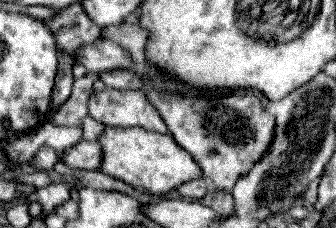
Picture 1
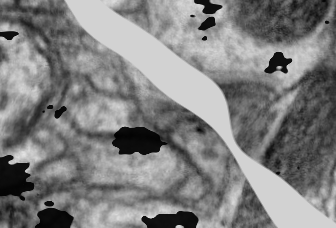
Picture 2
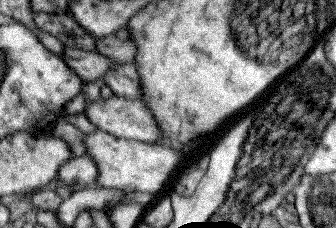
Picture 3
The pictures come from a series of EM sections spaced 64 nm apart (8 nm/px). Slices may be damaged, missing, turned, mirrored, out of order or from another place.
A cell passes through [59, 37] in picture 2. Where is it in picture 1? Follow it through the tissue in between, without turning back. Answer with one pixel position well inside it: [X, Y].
[72, 28]

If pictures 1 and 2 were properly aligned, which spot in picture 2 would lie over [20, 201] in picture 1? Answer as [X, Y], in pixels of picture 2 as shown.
[7, 212]

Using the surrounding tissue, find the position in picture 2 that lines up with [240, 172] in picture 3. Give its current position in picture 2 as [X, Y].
[248, 198]

